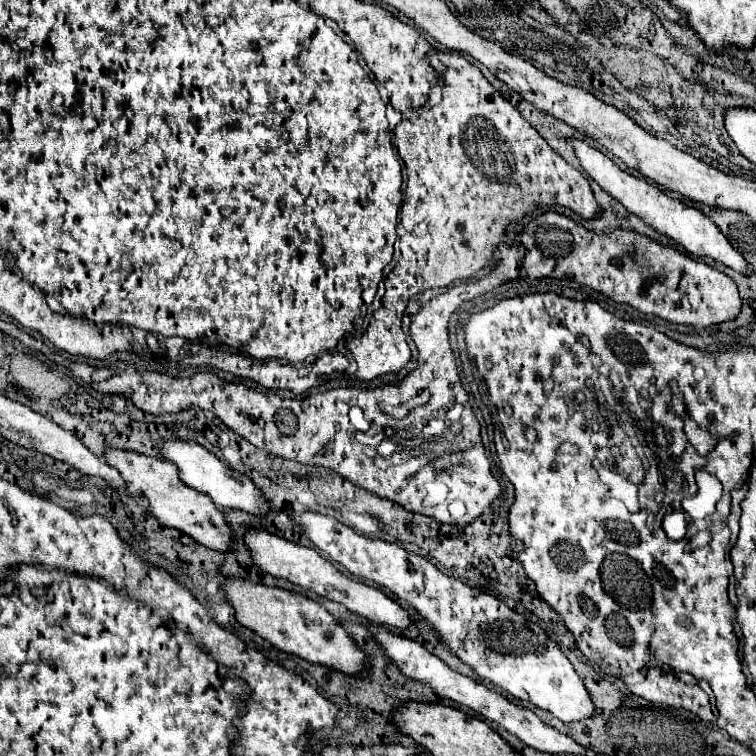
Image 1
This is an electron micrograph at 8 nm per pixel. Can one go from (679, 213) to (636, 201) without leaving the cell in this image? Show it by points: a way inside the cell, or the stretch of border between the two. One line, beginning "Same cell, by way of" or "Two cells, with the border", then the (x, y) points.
Same cell, by way of (657, 211)

